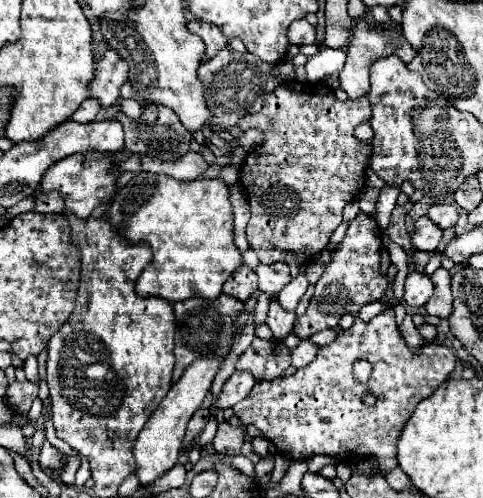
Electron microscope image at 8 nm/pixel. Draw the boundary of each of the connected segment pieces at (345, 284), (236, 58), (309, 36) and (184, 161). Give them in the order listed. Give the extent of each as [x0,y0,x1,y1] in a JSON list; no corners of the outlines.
[[295,212,387,338],[197,48,279,128],[289,20,315,44],[141,152,209,182]]

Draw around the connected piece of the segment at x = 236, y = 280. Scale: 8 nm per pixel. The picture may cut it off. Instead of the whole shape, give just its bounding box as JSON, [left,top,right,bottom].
[223,264,257,302]

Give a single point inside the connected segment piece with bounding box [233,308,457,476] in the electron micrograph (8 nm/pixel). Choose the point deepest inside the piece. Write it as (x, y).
(318, 410)

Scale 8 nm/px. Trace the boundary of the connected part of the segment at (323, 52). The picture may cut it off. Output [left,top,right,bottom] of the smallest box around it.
[305,46,345,82]

